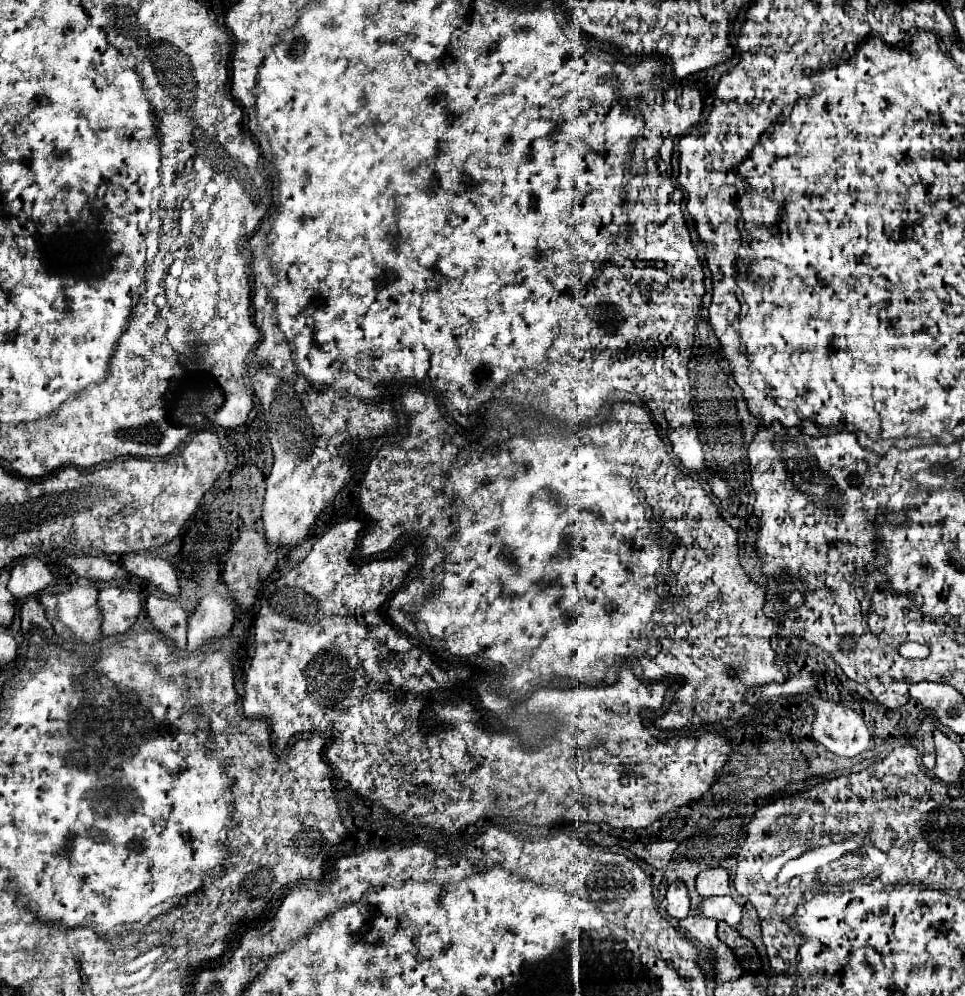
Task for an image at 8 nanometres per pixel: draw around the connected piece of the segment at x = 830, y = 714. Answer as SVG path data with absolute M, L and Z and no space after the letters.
M807 698L807 702L811 702L817 712L813 738L819 744L843 758L853 758L867 750L871 734L857 712L821 698Z

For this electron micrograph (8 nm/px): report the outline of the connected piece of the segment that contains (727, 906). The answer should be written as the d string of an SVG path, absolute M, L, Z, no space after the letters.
M713 896L703 900L703 916L723 920L729 926L737 928L741 920L741 906L731 896Z

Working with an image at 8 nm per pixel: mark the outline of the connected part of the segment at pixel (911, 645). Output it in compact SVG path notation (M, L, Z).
M905 642L905 644L899 646L899 652L905 654L905 658L925 658L927 646L921 646L917 642Z

